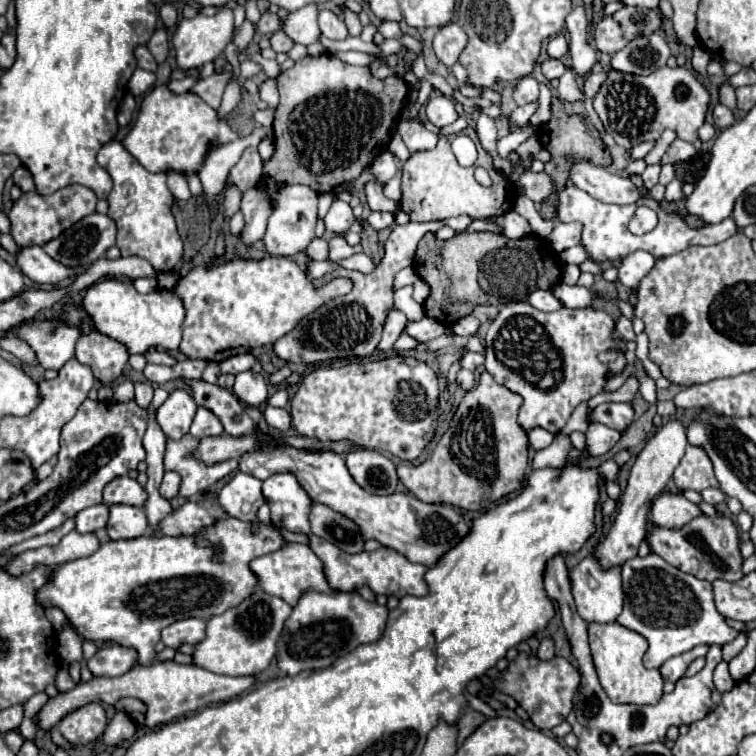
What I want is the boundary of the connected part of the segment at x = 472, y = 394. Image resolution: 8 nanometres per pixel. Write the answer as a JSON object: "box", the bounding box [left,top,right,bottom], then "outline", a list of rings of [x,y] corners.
{"box":[398,371,528,511],"outline":[[[482,371],[476,385],[466,391],[462,397],[448,431],[438,441],[434,453],[420,465],[398,465],[398,477],[406,485],[410,493],[414,493],[424,503],[448,503],[468,511],[478,511],[486,503],[496,501],[524,485],[526,467],[528,467],[528,433],[518,423],[518,411],[522,405],[522,397],[504,389],[504,385],[496,383],[488,371]]]}

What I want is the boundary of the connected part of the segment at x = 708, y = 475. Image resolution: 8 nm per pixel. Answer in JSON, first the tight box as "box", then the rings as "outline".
{"box":[672,445,718,491],"outline":[[[700,445],[686,447],[686,455],[682,457],[680,465],[676,467],[672,479],[680,491],[684,491],[684,489],[702,491],[708,487],[718,487],[718,481],[714,477],[714,469],[712,469],[712,461],[710,461],[708,453],[704,453],[704,449],[700,449]]]}

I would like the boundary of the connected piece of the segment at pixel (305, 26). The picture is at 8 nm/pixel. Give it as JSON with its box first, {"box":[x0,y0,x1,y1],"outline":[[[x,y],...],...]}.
{"box":[282,5,320,45],"outline":[[[306,5],[294,13],[288,13],[288,17],[282,21],[282,31],[294,43],[300,43],[300,45],[316,43],[320,37],[316,17],[318,17],[318,5]]]}

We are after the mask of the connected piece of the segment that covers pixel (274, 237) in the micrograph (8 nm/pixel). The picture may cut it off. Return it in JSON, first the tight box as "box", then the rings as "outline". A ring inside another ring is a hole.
{"box":[260,177,318,257],"outline":[[[262,177],[260,189],[268,195],[272,213],[268,217],[268,229],[264,235],[264,245],[270,255],[290,257],[298,251],[304,251],[306,245],[314,239],[316,219],[318,219],[318,193],[308,185],[288,185],[278,183],[272,177]]]}

